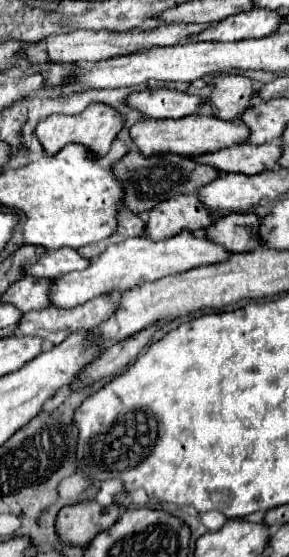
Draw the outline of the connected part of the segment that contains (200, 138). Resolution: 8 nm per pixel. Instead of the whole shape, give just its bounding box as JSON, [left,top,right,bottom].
[130,113,248,157]

